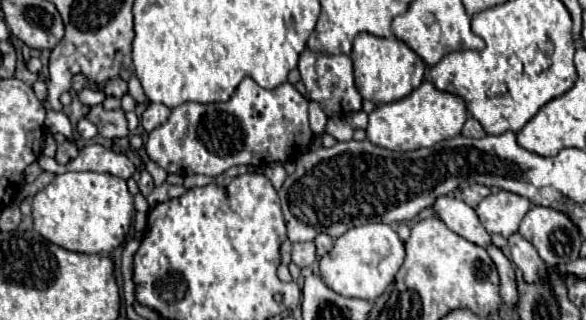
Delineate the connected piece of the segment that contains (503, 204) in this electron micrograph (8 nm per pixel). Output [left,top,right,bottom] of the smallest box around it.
[476,191,532,237]

